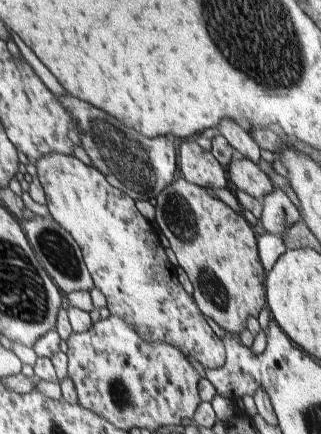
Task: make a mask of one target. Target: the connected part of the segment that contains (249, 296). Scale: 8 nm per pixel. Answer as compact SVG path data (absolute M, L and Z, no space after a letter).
M179 178L174 184L164 188L155 199L154 225L164 232L169 240L179 266L186 271L193 284L193 296L199 302L200 308L204 314L216 321L222 332L238 337L242 330L246 330L251 317L258 318L260 310L268 301L265 288L267 276L260 264L261 256L258 256L259 248L256 248L256 236L250 224L241 214L236 214L230 206L218 199L211 190L186 179Z

